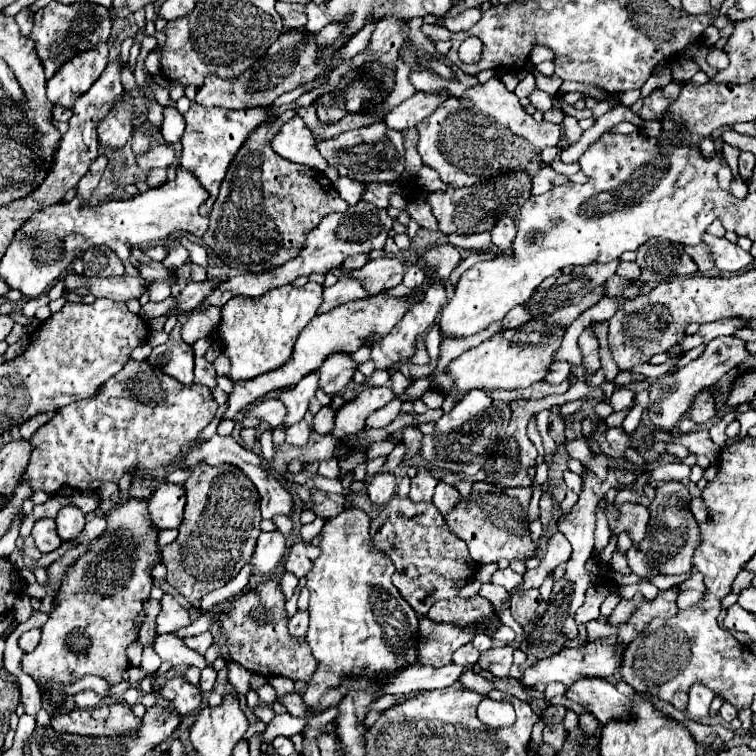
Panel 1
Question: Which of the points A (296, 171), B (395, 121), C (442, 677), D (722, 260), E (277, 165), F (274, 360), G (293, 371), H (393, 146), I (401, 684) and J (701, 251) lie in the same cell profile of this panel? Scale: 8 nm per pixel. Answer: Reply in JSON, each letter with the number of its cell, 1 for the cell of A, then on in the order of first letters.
{"A":1,"B":2,"C":3,"D":4,"E":1,"F":5,"G":6,"H":7,"I":3,"J":8}

